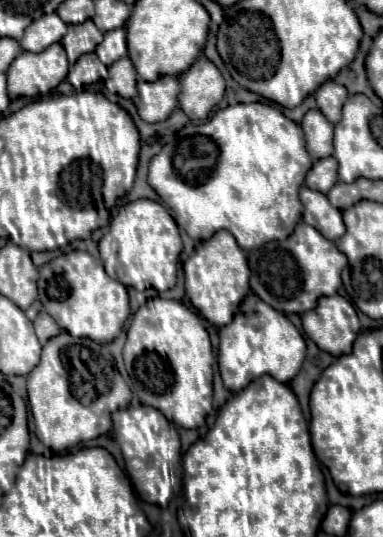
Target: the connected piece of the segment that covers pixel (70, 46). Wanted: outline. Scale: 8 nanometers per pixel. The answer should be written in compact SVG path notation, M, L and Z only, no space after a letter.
M92 20L82 22L80 26L68 26L68 34L62 38L62 46L68 52L68 62L74 64L82 54L94 52L102 38L102 32L94 26Z

